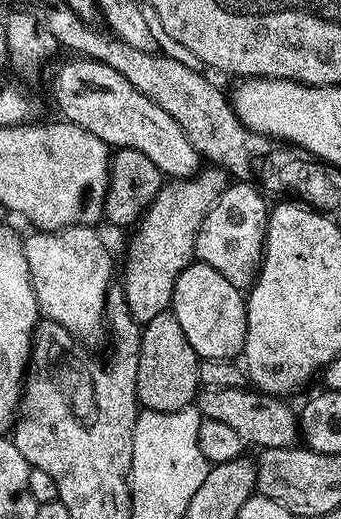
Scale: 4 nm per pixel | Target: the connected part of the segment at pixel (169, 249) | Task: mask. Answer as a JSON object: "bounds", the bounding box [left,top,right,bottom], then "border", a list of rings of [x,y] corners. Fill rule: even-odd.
{"bounds":[124,165,230,323],"border":[[[215,165],[201,166],[189,179],[165,182],[154,201],[143,212],[142,218],[131,232],[132,244],[124,259],[124,300],[137,323],[148,323],[158,313],[169,310],[174,281],[182,269],[193,262],[196,253],[198,229],[210,209],[222,197],[230,182],[225,168]]]}

